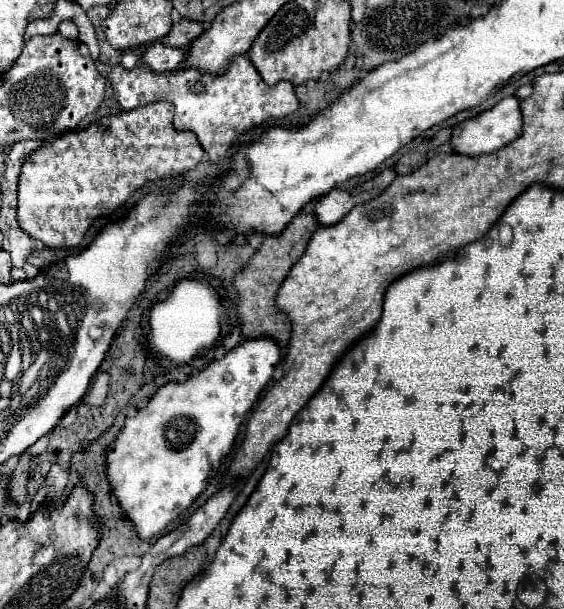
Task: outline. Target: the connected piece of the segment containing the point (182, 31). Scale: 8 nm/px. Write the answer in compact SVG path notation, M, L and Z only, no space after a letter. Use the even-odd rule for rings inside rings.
M179 20L173 24L171 32L161 40L165 46L175 46L175 48L185 48L189 46L195 38L201 36L205 26L195 20Z

